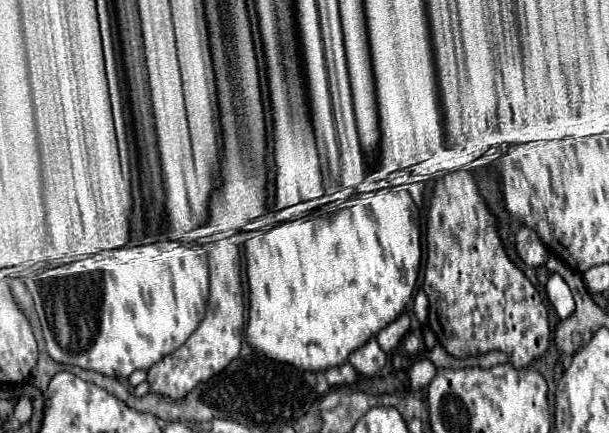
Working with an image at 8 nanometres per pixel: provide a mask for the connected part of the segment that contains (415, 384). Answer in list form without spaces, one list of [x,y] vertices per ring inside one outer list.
[[[420,359],[410,367],[410,385],[412,389],[426,387],[436,375],[436,367],[430,359]]]

